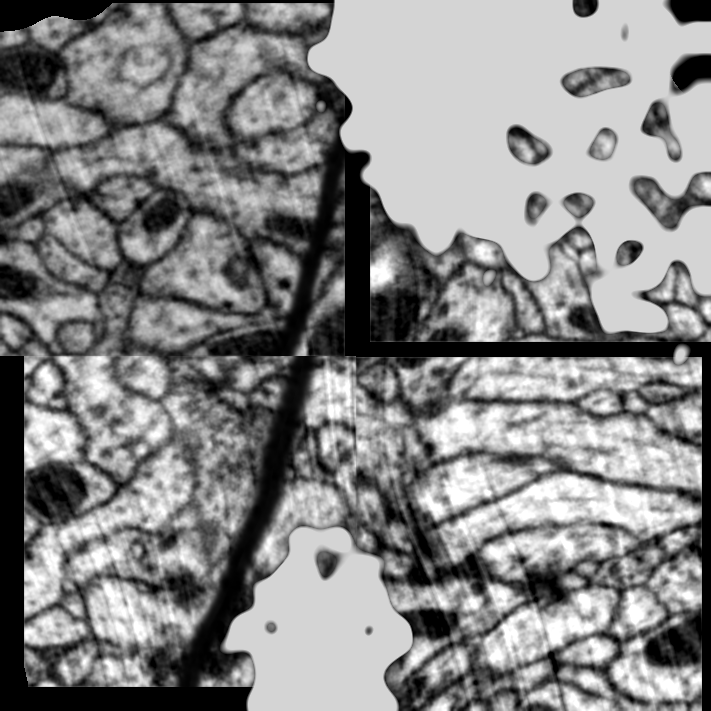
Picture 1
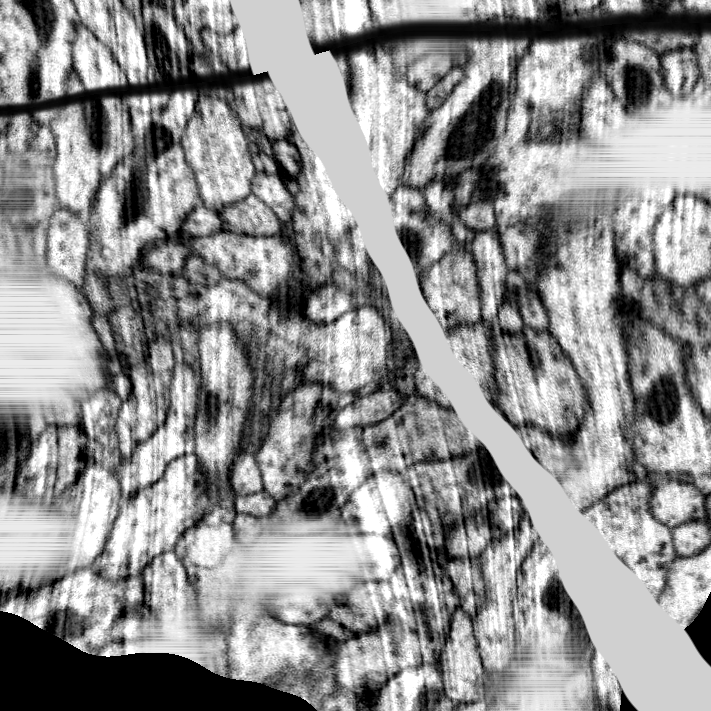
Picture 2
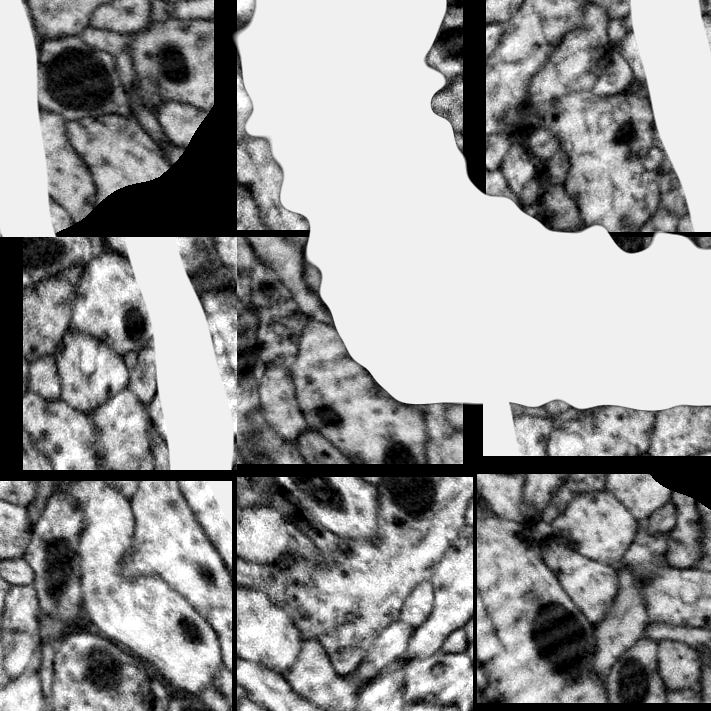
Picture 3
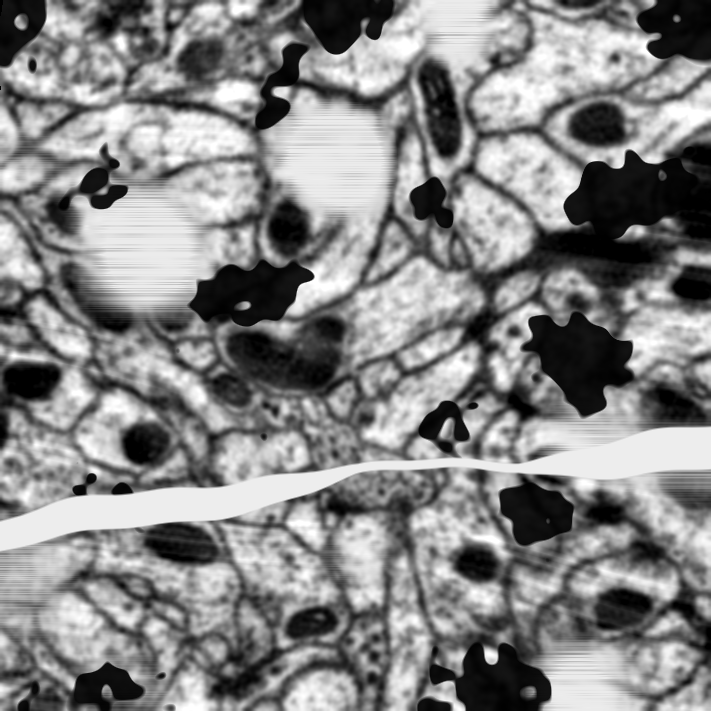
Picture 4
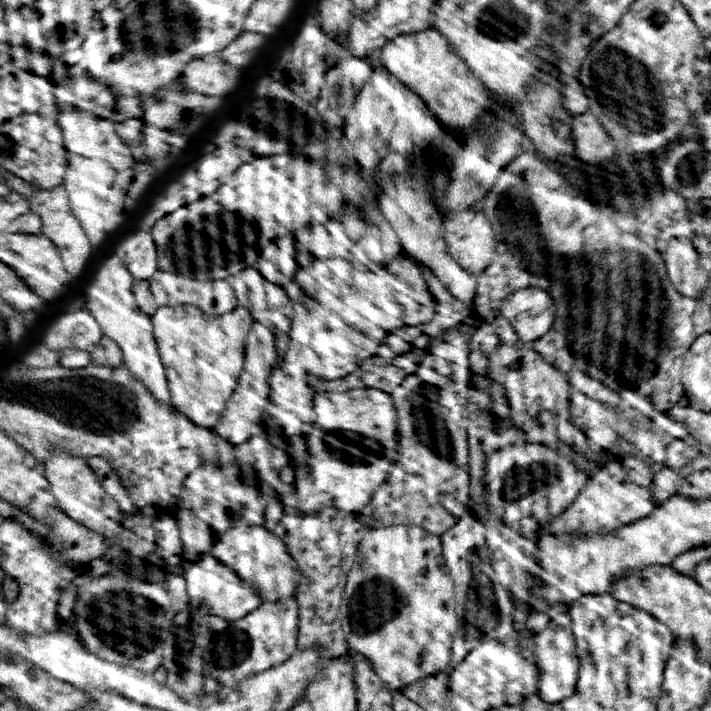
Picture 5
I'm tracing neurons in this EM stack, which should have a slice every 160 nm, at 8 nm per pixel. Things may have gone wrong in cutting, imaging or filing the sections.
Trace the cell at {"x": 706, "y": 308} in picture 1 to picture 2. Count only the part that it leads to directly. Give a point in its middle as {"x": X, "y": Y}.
{"x": 299, "y": 603}

